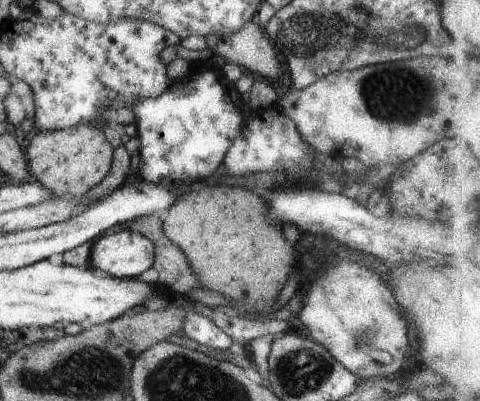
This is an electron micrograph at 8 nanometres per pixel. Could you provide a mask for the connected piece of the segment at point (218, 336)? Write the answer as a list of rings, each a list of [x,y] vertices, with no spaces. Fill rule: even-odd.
[[[196,309],[189,311],[183,322],[183,332],[188,338],[200,345],[226,352],[232,339],[222,332],[210,319],[210,313]]]

